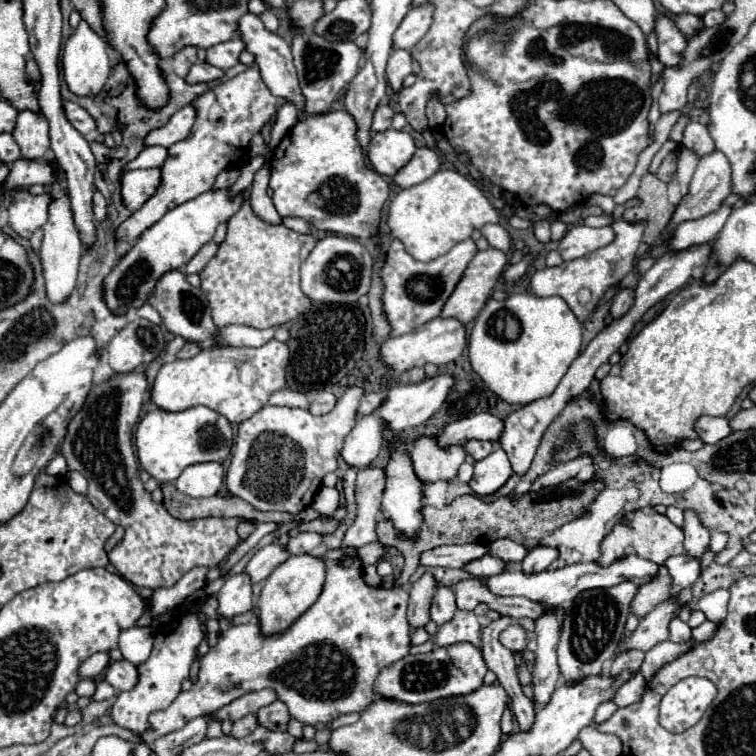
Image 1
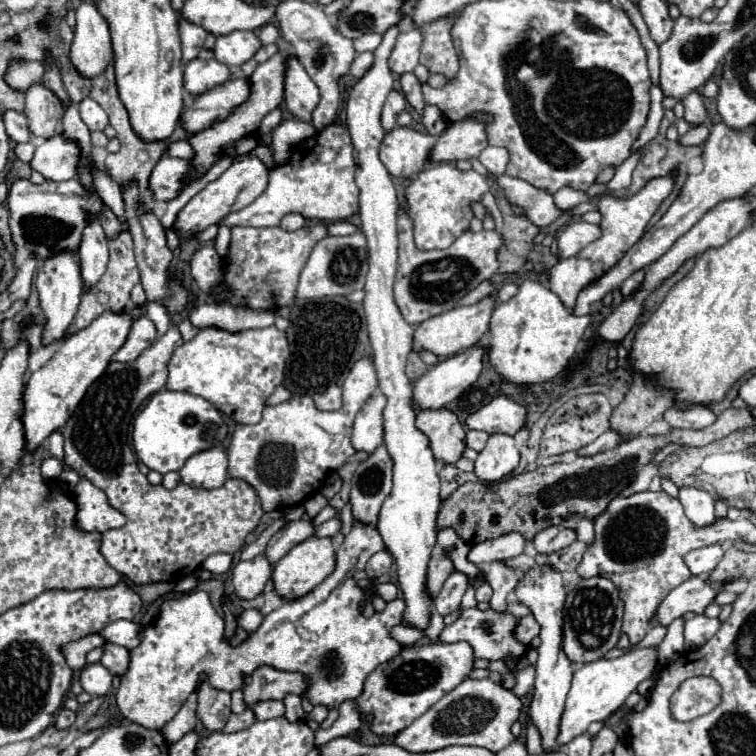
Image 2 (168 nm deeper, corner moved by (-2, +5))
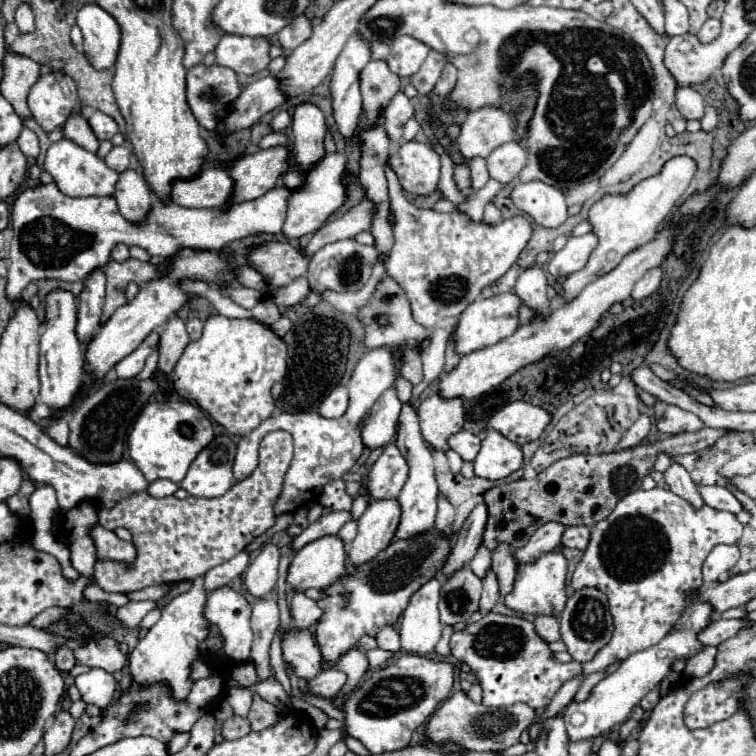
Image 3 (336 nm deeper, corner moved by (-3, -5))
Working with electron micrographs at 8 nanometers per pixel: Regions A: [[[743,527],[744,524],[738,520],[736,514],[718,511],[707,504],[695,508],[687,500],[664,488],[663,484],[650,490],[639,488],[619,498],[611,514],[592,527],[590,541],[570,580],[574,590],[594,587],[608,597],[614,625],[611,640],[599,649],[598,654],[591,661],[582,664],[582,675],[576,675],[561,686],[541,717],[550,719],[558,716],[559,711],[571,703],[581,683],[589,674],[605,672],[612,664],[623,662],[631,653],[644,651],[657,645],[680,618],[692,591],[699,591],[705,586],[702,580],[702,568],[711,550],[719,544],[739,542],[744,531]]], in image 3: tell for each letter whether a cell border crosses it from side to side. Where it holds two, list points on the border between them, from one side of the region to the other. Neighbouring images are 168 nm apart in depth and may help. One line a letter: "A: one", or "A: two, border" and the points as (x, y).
A: one

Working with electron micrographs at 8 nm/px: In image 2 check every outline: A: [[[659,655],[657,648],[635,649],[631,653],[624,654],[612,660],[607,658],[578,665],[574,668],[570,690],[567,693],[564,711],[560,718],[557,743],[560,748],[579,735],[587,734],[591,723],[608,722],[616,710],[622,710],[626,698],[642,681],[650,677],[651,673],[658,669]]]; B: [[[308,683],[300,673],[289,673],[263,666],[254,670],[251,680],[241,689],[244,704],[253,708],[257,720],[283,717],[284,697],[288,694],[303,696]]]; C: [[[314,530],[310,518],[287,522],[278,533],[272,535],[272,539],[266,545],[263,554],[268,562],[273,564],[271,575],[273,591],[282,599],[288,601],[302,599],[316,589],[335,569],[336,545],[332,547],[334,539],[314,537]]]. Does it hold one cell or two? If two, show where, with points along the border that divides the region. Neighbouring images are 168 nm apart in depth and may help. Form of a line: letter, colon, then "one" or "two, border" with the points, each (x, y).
A: one
B: two, border (282, 700), (261, 700), (252, 707)
C: two, border (312, 536), (298, 542), (276, 562), (272, 563)

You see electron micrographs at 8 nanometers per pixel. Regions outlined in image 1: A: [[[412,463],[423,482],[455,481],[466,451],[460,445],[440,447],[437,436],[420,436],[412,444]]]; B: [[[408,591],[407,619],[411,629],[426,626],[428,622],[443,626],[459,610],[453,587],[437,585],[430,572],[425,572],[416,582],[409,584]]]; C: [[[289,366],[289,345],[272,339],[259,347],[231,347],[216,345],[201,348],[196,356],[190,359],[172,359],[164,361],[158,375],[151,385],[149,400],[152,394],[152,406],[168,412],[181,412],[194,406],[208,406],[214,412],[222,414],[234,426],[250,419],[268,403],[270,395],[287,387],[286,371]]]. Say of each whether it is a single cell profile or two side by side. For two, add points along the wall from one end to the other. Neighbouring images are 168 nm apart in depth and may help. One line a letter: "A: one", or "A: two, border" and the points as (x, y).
A: one
B: two, border (437, 585), (429, 608), (431, 621)
C: one

